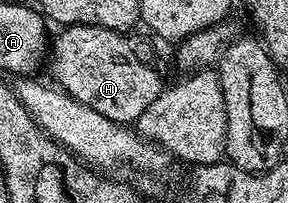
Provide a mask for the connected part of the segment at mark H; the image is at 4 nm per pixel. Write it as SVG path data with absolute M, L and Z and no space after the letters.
M68 25L61 31L64 32L57 39L55 36L54 42L51 44L50 58L47 60L48 67L52 70L51 82L67 91L70 97L82 101L82 105L90 105L90 109L94 109L94 113L102 113L102 117L115 123L132 125L135 124L139 115L146 113L146 109L150 109L150 105L154 105L154 101L166 89L166 82L164 83L163 77L160 76L159 69L136 48L131 34L101 27L81 27L79 25Z

